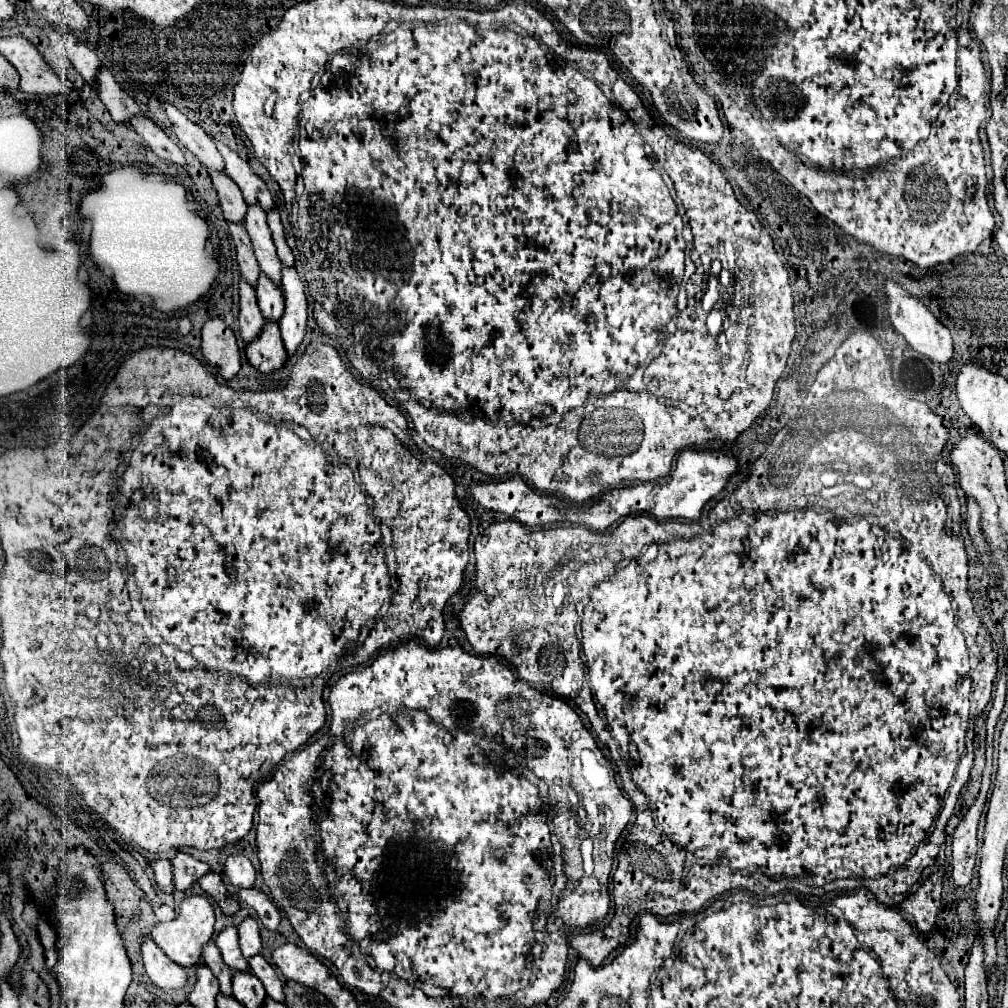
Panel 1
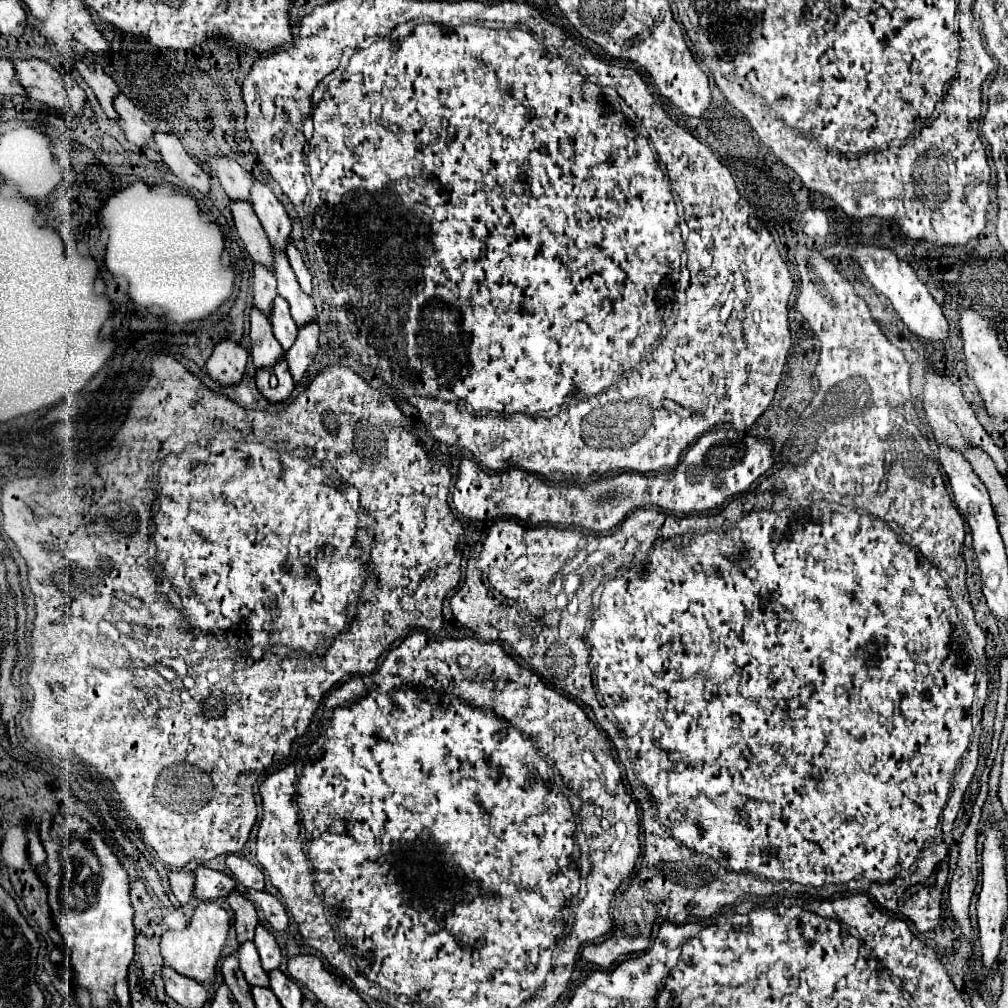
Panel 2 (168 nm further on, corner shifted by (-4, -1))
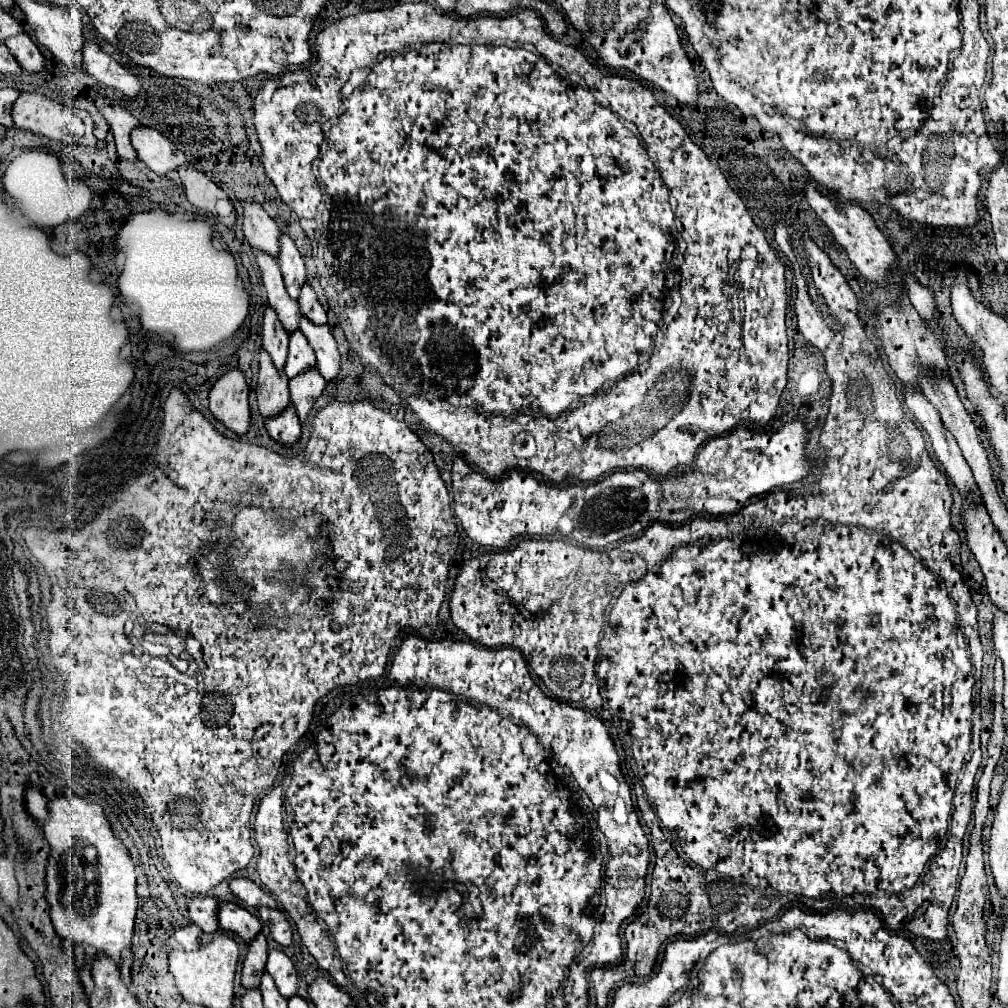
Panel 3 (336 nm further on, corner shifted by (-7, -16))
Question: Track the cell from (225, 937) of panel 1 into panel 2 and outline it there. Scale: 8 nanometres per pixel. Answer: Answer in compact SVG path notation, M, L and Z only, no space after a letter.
M245 941L237 947L235 957L239 959L239 967L247 979L249 985L259 985L259 987L269 987L269 977L261 969L261 961L257 957L257 949L253 941Z

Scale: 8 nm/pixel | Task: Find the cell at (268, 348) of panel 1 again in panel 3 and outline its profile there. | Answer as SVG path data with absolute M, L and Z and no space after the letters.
M290 404L290 408L288 408L288 412L282 412L282 416L278 416L276 420L266 420L266 430L268 430L270 438L276 440L280 446L292 446L292 444L296 444L296 442L300 440L302 428L300 428L300 420L298 420L296 410L292 408L292 404Z

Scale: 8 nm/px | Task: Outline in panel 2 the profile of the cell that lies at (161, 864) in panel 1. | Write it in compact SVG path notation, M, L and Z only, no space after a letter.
M169 871L169 885L179 903L187 903L193 899L193 873L189 871Z

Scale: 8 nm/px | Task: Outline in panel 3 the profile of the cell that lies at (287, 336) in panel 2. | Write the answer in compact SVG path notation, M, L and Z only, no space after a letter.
M296 330L290 336L290 352L288 352L288 362L286 362L286 376L294 378L308 368L316 368L316 354L312 346L308 344L306 336Z

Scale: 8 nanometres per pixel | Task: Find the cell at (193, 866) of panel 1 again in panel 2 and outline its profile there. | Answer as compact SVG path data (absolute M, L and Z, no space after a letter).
M199 865L195 869L193 897L197 897L197 899L227 897L227 893L231 893L233 887L235 887L235 881L221 871L213 871L213 869L203 867L203 865Z

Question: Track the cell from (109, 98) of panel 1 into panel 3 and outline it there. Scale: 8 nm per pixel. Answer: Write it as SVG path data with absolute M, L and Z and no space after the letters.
M138 128L132 132L132 144L136 144L140 160L156 174L166 176L180 166L190 166L186 156L154 128Z

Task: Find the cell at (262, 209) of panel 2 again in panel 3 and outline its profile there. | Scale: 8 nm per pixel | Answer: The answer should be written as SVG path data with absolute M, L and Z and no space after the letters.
M282 236L280 238L280 268L282 268L282 276L284 276L284 284L286 290L290 294L292 300L300 298L300 290L306 284L306 268L304 268L304 260L298 254L294 242L290 236Z

